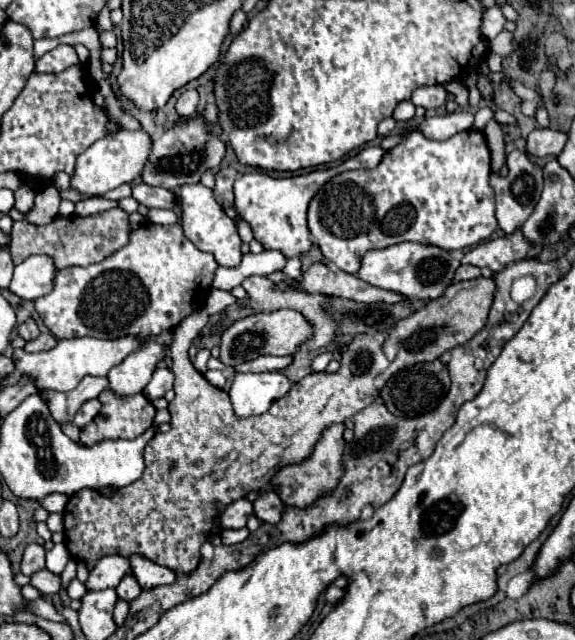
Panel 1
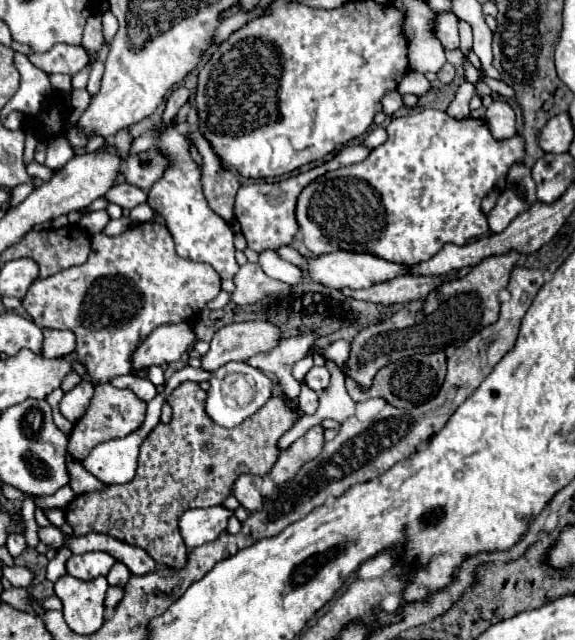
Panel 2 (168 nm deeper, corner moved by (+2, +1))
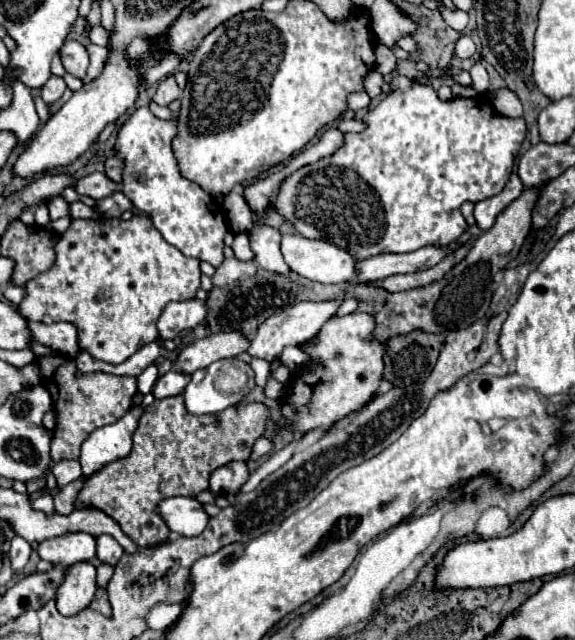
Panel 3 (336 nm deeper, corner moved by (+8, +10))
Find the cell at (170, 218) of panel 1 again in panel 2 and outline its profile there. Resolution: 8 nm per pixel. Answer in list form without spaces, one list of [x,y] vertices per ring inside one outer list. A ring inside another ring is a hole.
[[[139,204],[139,206],[135,206],[131,210],[131,220],[135,224],[139,224],[139,222],[151,222],[155,216],[157,214],[153,214],[153,208],[149,204]]]

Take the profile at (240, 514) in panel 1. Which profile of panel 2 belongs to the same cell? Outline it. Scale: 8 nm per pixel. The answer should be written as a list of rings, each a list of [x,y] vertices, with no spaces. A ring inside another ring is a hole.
[[[225,506],[187,510],[179,520],[181,536],[189,548],[213,542],[221,532],[227,530],[227,522],[231,516],[233,510]]]

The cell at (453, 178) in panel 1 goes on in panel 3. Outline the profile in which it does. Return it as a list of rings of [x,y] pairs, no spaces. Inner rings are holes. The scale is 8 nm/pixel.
[[[403,75],[393,77],[391,93],[387,97],[383,97],[375,109],[367,111],[361,121],[367,125],[361,133],[345,133],[343,145],[331,157],[319,159],[317,163],[309,163],[309,165],[297,169],[295,173],[291,173],[283,181],[283,185],[279,187],[279,193],[273,201],[273,207],[277,209],[277,213],[281,217],[285,217],[295,227],[297,233],[301,233],[307,239],[323,239],[327,243],[333,243],[339,249],[351,253],[351,257],[355,257],[357,261],[379,255],[379,253],[409,253],[409,251],[417,251],[425,245],[453,247],[455,241],[459,239],[459,235],[467,229],[467,223],[461,215],[461,205],[465,201],[487,199],[487,197],[493,197],[493,195],[503,191],[503,185],[507,183],[507,177],[511,175],[515,157],[517,157],[521,143],[525,139],[525,119],[523,117],[505,117],[505,115],[497,113],[495,107],[491,105],[491,101],[485,95],[477,95],[477,97],[471,97],[471,99],[455,97],[455,99],[449,99],[449,101],[441,101],[437,97],[437,91],[431,85],[415,83],[415,81],[411,81],[409,77],[403,77]]]

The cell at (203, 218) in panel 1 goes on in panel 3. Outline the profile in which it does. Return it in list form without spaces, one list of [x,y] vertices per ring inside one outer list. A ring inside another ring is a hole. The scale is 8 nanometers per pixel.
[[[137,107],[135,113],[119,127],[115,141],[115,157],[123,161],[121,193],[145,215],[151,217],[155,229],[167,243],[177,247],[183,255],[207,261],[217,267],[223,257],[223,237],[227,223],[221,203],[205,193],[197,183],[187,181],[171,149],[171,141],[177,133],[175,121],[155,117],[149,107]]]

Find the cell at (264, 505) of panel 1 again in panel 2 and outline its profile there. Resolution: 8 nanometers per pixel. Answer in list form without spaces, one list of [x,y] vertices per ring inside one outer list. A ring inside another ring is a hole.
[[[243,474],[243,476],[239,476],[237,482],[233,484],[233,496],[241,502],[241,506],[245,506],[247,512],[261,510],[261,506],[263,506],[261,482],[263,482],[261,476]]]

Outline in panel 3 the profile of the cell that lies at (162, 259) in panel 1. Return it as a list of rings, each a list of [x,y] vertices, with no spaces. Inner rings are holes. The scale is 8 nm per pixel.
[[[133,215],[131,221],[113,219],[97,223],[89,219],[71,221],[69,229],[55,243],[55,263],[51,269],[39,273],[27,283],[27,297],[19,305],[19,313],[27,321],[39,321],[45,325],[57,321],[69,321],[79,329],[79,345],[95,359],[119,365],[127,361],[143,345],[159,339],[155,321],[169,301],[193,299],[199,289],[199,259],[185,257],[163,241],[161,233],[153,227],[147,215]]]

